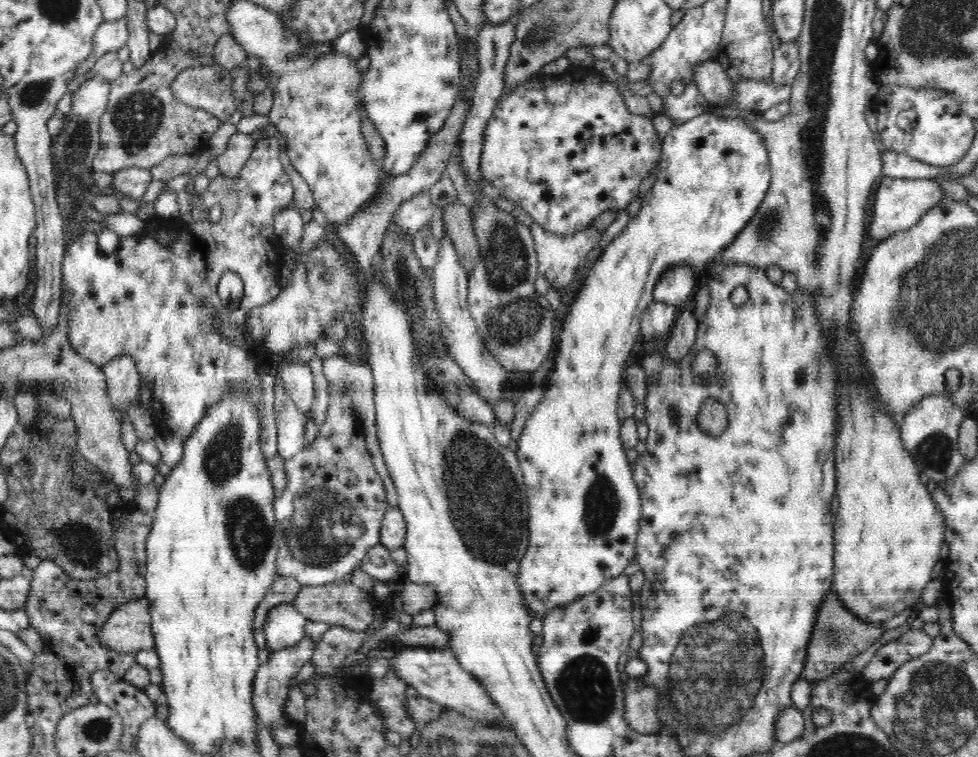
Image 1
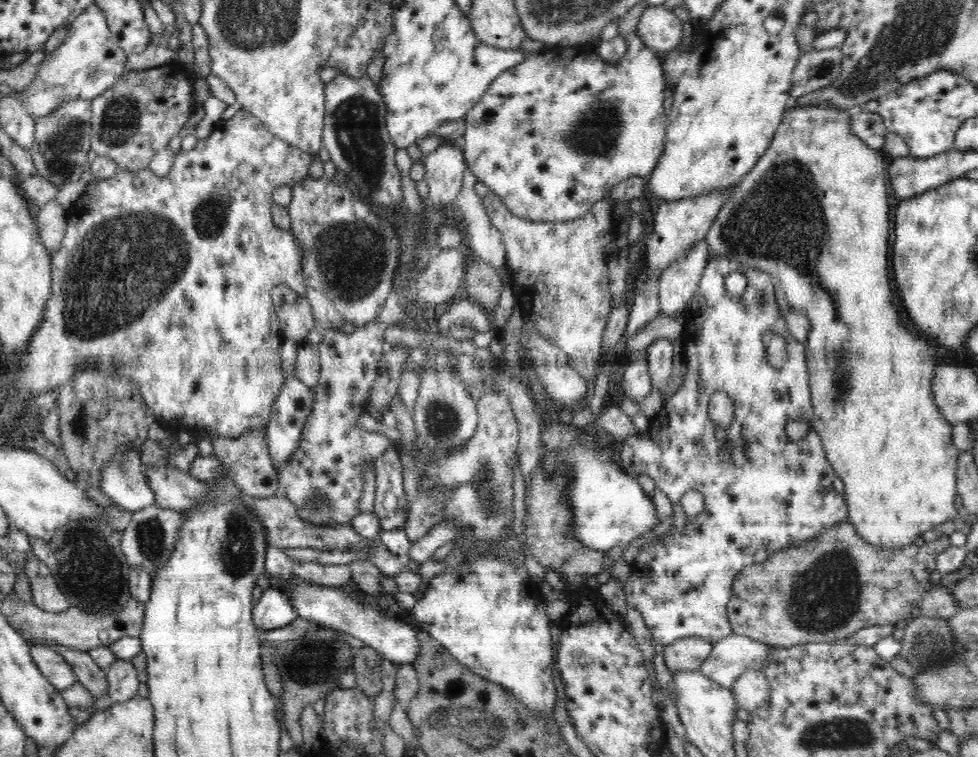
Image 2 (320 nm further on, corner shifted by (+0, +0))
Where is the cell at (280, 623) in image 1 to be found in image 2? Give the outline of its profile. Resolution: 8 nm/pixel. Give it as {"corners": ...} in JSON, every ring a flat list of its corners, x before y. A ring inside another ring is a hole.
{"corners":[[279,589,263,590,252,608,252,619,260,631,276,630,292,624,298,618,292,602]]}

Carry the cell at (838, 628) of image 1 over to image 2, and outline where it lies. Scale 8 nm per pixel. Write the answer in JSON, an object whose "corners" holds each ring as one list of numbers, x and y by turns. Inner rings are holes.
{"corners":[[844,519,838,524,831,527,823,528,810,540,804,541,799,545,792,545,786,548,784,552,773,552,763,563,753,564,744,567,732,583,732,600,728,601,728,620,732,625,732,631,736,635,746,636,752,640,762,642,766,646,776,646,778,648,792,648,800,646,800,644,834,644,835,642,844,641,848,636,860,632,862,628,870,626,886,626,895,625,896,622,906,620,912,614,912,610,916,604,919,604,924,593,930,588,930,574,936,570,936,558,940,552,944,552,950,547,950,539,948,535,941,535,939,538,931,542,925,542,922,546,915,544,906,545,899,549,884,549,878,545,872,545,868,541,860,540,860,536,856,533,856,527,852,526,850,519]]}

